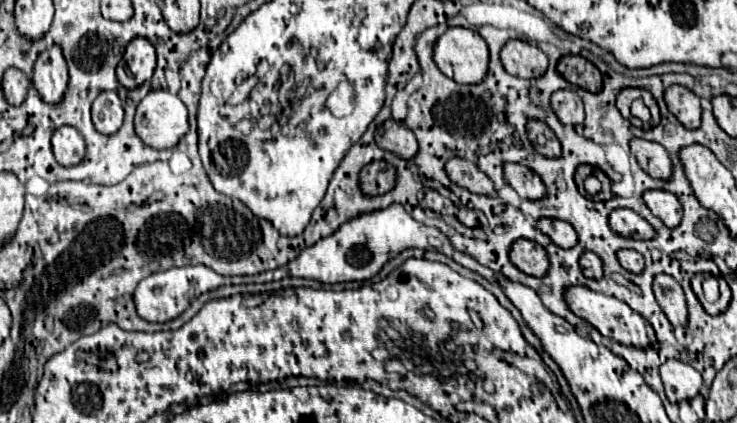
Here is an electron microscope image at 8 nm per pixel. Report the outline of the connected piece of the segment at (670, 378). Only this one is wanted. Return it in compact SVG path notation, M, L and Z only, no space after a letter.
M668 359L660 365L660 377L670 403L694 399L702 389L702 375L688 363Z

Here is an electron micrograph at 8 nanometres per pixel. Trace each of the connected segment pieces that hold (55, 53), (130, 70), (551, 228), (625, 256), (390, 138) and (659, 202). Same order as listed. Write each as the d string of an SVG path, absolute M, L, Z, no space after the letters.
M60 45L42 51L34 63L34 87L48 103L58 103L68 85L68 65Z
M136 37L128 43L122 61L118 63L116 75L120 85L126 89L136 89L152 77L156 69L156 51L152 43L144 37Z
M540 219L538 225L536 225L544 235L548 235L558 247L564 247L564 249L570 249L576 245L578 237L576 237L576 231L570 223L566 221L560 221L560 219Z
M620 249L616 255L618 255L618 261L620 261L620 265L624 269L628 269L632 273L640 273L644 269L644 257L638 251L634 251L634 249Z
M388 119L376 131L376 143L380 149L392 151L404 159L412 159L418 151L418 141L414 133L400 121Z
M662 189L646 191L644 193L644 203L668 227L676 227L682 219L682 205L680 205L680 201L674 193L668 193L668 191L662 191Z

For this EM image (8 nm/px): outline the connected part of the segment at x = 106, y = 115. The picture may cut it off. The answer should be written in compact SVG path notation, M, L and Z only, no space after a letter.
M116 91L100 93L92 103L92 123L100 133L116 133L122 125L122 103Z

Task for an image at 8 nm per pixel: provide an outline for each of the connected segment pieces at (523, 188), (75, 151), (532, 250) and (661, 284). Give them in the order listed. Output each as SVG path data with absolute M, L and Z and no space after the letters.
M504 163L504 179L512 185L512 189L522 199L540 199L546 195L546 187L542 179L524 165Z
M62 125L60 129L56 129L56 133L52 135L52 149L56 161L64 167L78 165L84 159L84 139L70 125Z
M518 239L512 249L510 249L510 261L524 271L526 275L534 277L544 277L548 273L548 253L542 245L528 241L528 239Z
M660 273L654 277L654 295L658 305L662 307L662 311L666 313L668 321L678 327L686 323L686 297L684 291L680 289L680 285L666 273Z

